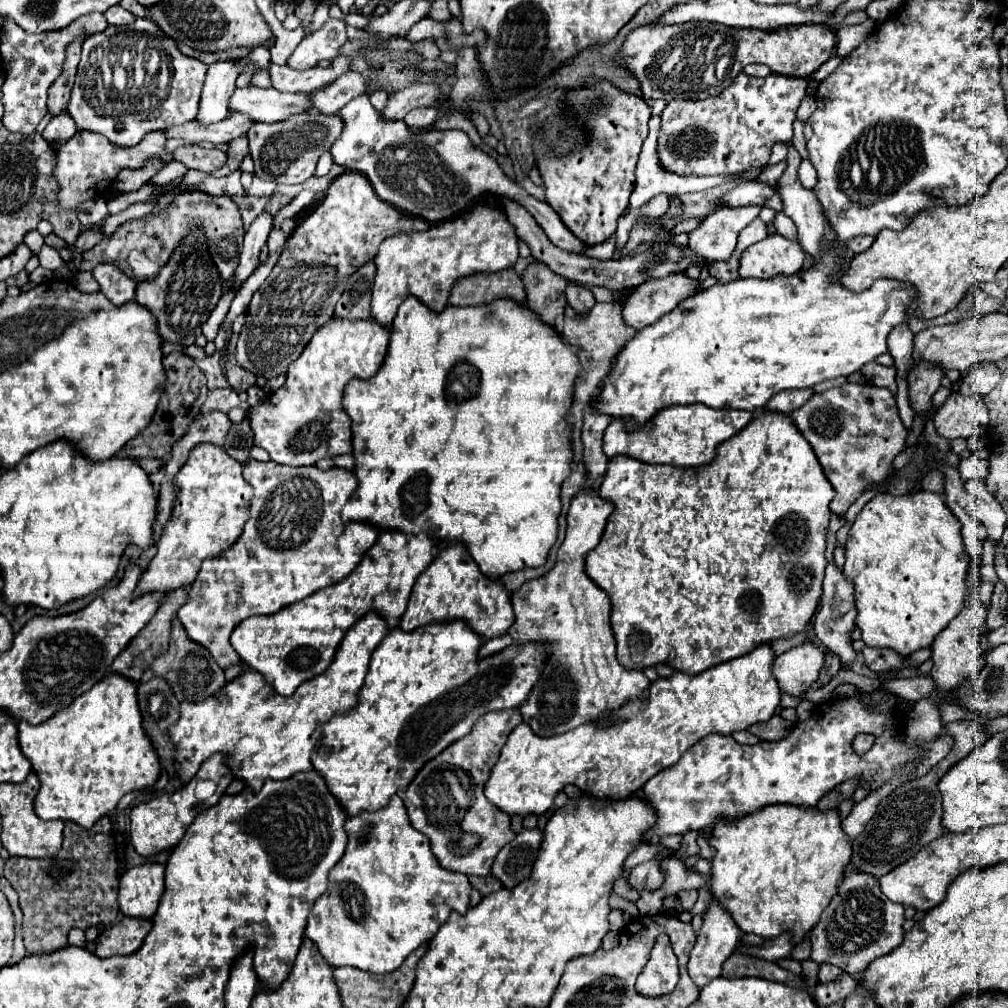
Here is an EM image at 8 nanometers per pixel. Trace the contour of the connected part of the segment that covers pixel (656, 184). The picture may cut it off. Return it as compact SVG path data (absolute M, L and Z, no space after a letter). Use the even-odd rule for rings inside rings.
M651 116L649 120L649 136L645 138L645 144L641 148L641 156L639 156L639 164L635 170L635 188L631 192L629 198L629 208L639 208L643 206L647 200L651 200L653 196L667 192L667 194L687 194L687 192L699 192L699 190L709 190L717 184L721 184L725 178L695 178L695 176L677 176L677 174L669 174L665 170L659 168L659 158L657 158L657 138L661 132L661 116Z

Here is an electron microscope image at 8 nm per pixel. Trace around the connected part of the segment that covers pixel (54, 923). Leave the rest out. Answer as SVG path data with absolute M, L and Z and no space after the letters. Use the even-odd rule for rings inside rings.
M103 816L97 820L89 830L73 824L73 820L65 822L63 830L63 848L57 856L53 858L17 858L11 856L5 862L5 878L11 880L13 888L17 888L21 910L23 910L23 938L25 938L25 948L29 954L37 954L39 950L45 952L55 952L63 946L67 946L67 934L71 928L89 928L89 926L109 926L117 920L119 916L119 876L117 876L117 856L115 856L115 840L111 834L111 820ZM33 886L39 886L37 900L31 894Z

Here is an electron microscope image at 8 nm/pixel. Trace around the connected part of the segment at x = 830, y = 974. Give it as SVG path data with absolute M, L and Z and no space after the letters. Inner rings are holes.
M821 964L819 966L819 982L835 980L839 974L841 974L841 970L837 966L831 966L831 964Z

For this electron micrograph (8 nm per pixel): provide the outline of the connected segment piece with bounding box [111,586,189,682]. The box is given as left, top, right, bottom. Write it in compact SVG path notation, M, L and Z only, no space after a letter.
M181 586L177 590L171 590L165 596L165 600L163 600L161 608L157 610L157 614L149 620L149 624L129 642L125 652L121 652L121 656L117 656L117 660L111 664L111 670L117 672L117 674L123 674L123 676L127 676L127 678L131 678L135 682L139 682L141 674L155 662L155 658L167 652L167 648L169 648L169 634L171 634L171 620L173 620L175 612L187 602L187 598L189 598L189 586Z

